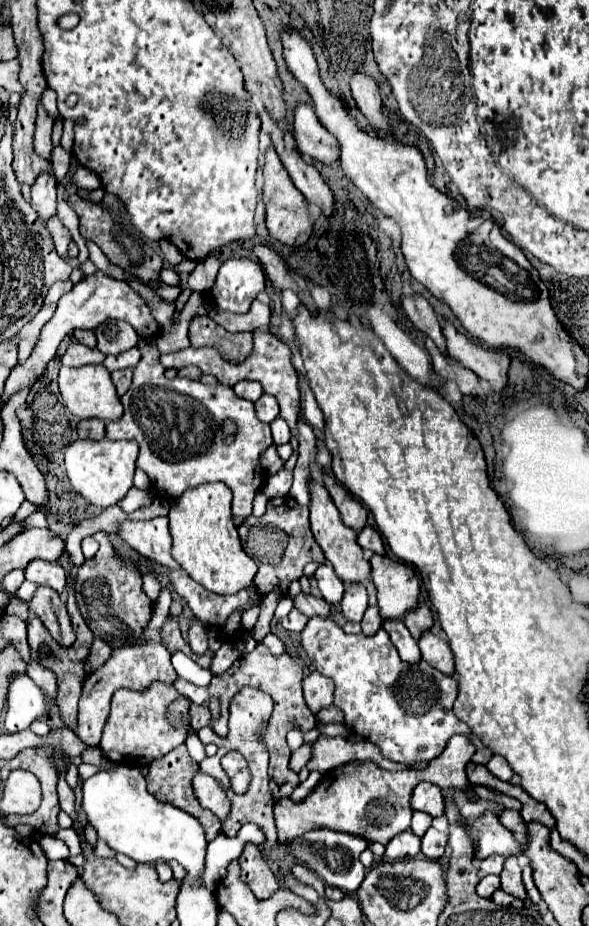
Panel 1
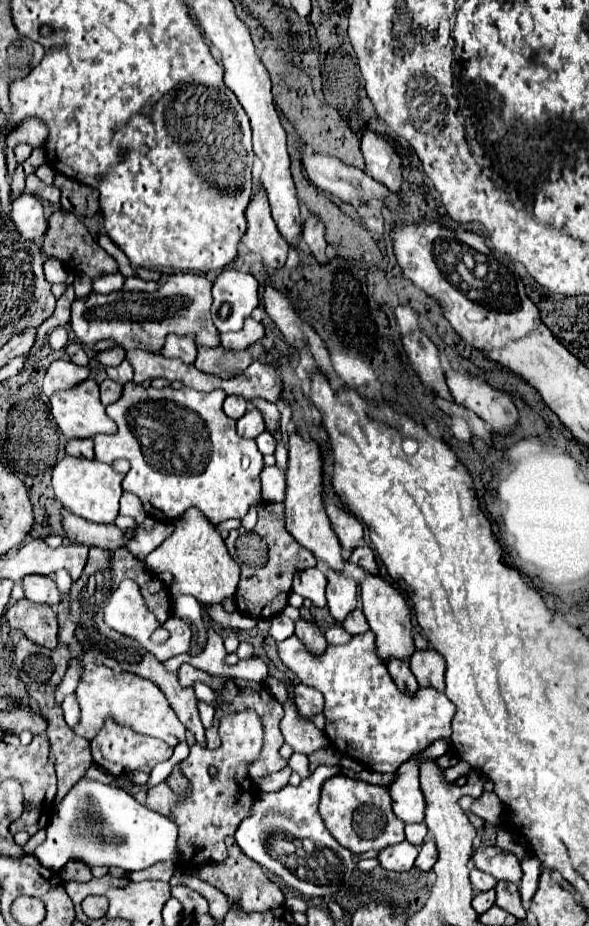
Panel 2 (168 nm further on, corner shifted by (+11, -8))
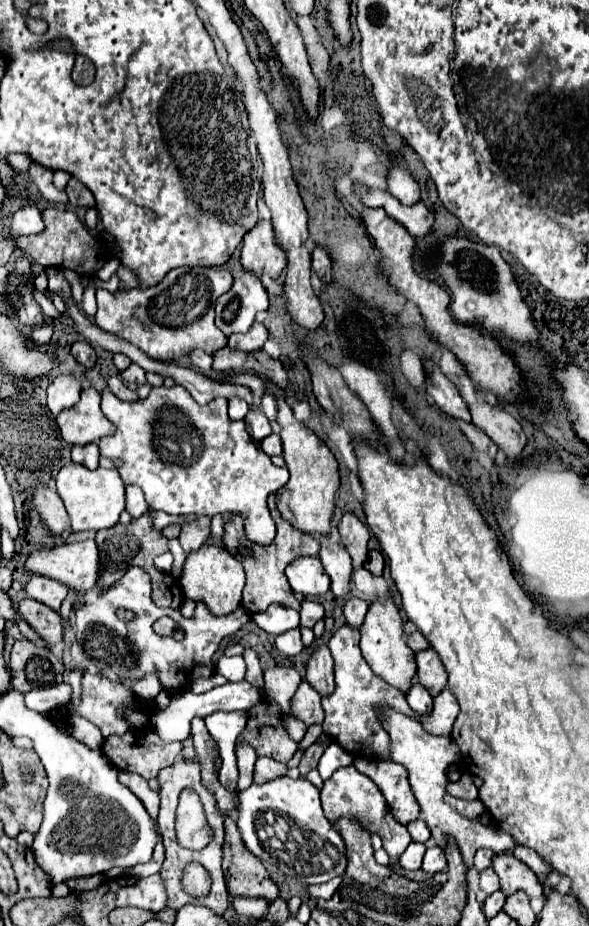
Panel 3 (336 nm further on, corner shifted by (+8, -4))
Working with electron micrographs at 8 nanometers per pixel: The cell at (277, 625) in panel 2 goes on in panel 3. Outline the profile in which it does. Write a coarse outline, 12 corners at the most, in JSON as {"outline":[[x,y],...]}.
{"outline":[[270,605],[252,621],[266,633],[296,629],[298,611]]}

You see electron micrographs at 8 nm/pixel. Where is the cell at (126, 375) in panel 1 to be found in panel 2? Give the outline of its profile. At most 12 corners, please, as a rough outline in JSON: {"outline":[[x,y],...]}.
{"outline":[[101,383],[101,403],[115,403],[121,397],[121,383]]}

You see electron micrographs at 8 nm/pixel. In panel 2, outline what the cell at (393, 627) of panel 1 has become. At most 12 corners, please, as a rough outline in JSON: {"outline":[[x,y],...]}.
{"outline":[[387,661],[397,687],[411,693],[419,687],[407,661]]}

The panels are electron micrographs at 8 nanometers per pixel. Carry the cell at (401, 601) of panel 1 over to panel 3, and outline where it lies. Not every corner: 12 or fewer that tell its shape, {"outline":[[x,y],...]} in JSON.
{"outline":[[392,599],[370,605],[360,649],[370,669],[408,693],[416,677]]}

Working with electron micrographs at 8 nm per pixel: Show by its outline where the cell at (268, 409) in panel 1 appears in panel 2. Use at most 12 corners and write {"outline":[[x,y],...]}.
{"outline":[[259,409],[249,411],[237,421],[241,437],[255,439],[265,431]]}

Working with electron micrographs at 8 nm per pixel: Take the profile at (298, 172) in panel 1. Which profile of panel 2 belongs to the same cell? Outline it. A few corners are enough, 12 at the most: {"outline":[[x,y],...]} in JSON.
{"outline":[[309,213],[303,239],[319,263],[325,263],[325,223]]}

